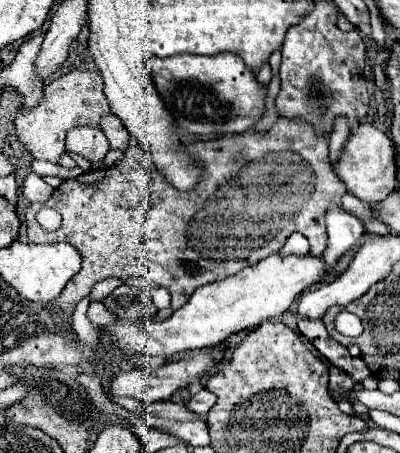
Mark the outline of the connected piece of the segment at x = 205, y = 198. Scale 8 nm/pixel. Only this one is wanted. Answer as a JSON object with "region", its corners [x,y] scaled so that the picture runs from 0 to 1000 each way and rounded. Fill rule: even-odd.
{"region":[[[695,258],[670,294],[610,294],[595,302],[560,302],[550,311],[495,311],[485,320],[465,320],[465,333],[500,351],[510,369],[510,391],[480,422],[435,417],[390,373],[375,338],[330,320],[315,329],[315,347],[300,364],[165,395],[120,444],[80,448],[65,461],[75,536],[165,532],[185,541],[205,567],[200,598],[165,625],[165,638],[135,664],[135,678],[155,687],[170,717],[180,713],[190,669],[225,647],[235,625],[270,611],[370,611],[425,642],[430,678],[455,678],[485,638],[520,629],[525,620],[575,611],[605,589],[640,585],[660,567],[700,554],[735,510],[755,514],[775,532],[780,563],[805,563],[815,550],[810,461],[825,444],[850,444],[865,426],[865,408],[855,408],[825,369],[815,302],[790,302],[780,280],[750,263]],[[105,457],[130,457],[155,475],[145,510],[120,514],[95,497],[90,470]],[[445,523],[455,523],[465,541],[435,541]]]}

